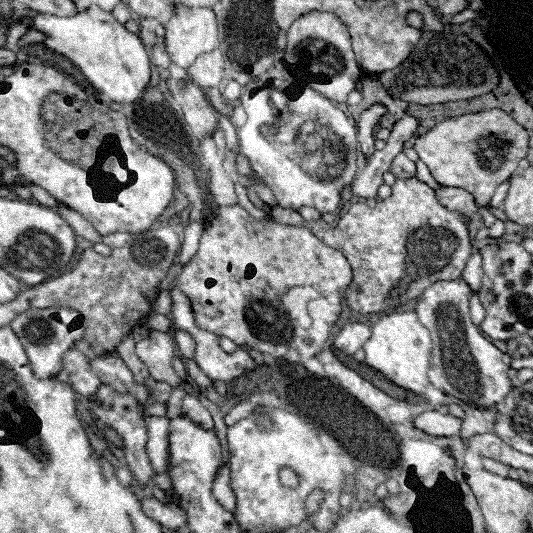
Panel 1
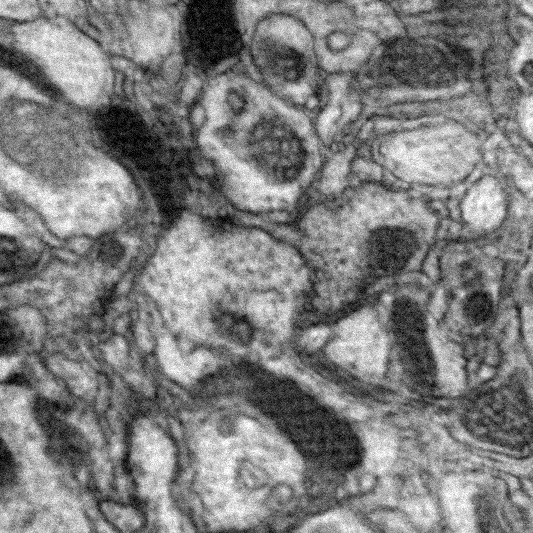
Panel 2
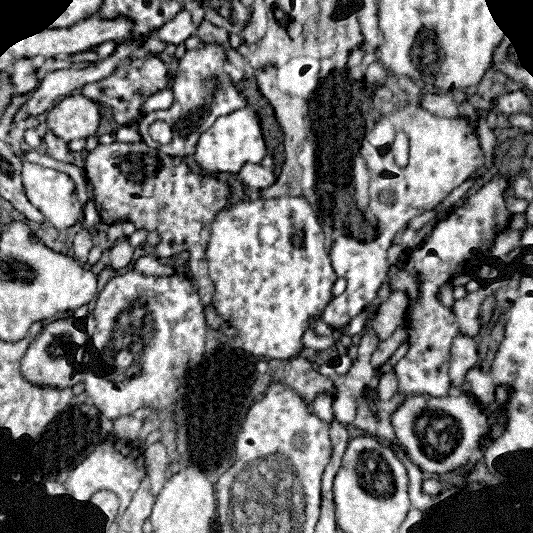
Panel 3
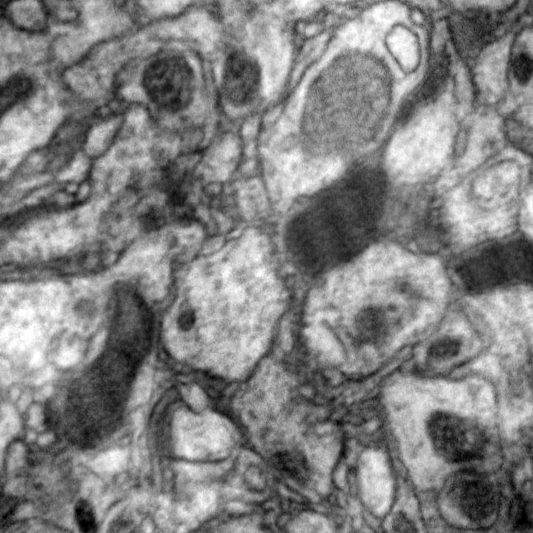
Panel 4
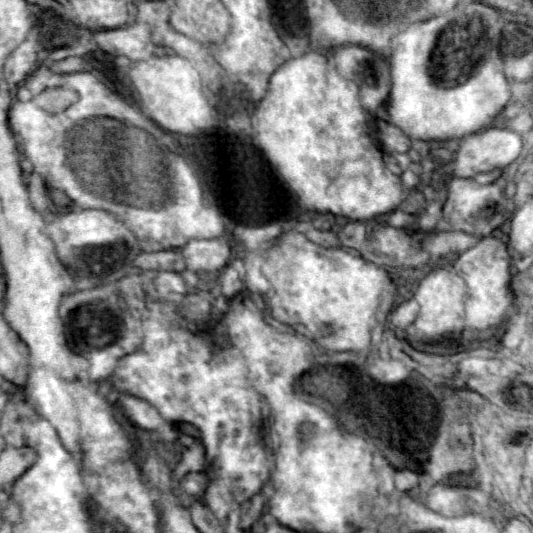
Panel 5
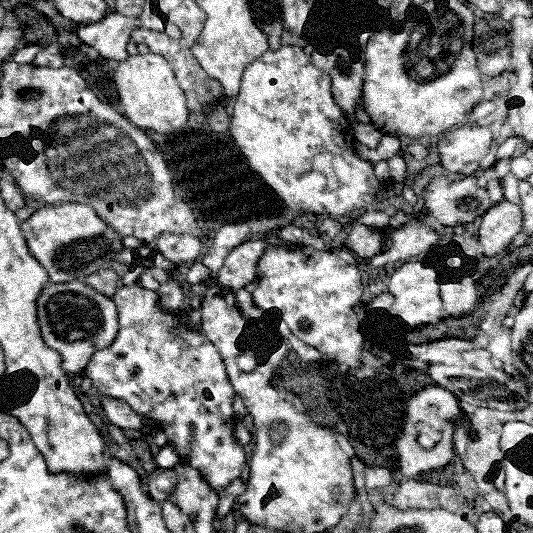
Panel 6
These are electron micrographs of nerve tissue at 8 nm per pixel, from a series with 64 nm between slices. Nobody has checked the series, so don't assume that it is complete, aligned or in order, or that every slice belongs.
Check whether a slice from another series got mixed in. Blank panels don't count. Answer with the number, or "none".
none

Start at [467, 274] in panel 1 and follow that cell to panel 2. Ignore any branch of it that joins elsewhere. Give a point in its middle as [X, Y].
[430, 265]

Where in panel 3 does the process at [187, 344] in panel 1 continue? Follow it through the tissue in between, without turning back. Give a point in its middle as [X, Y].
[355, 326]

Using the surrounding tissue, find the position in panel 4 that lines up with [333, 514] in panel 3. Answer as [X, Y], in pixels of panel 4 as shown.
[295, 60]

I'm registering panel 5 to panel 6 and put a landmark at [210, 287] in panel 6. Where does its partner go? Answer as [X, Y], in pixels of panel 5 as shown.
[240, 291]

